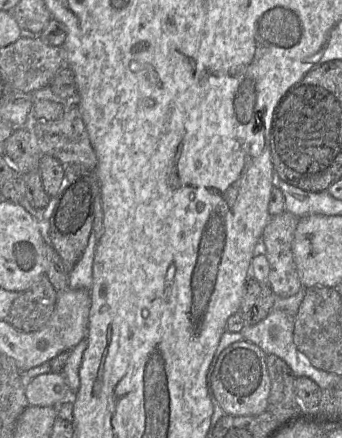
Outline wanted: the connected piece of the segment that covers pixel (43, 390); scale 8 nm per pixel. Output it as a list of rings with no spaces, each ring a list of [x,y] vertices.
[[[44,373],[26,383],[29,405],[55,407],[72,397],[72,391],[62,373]]]

